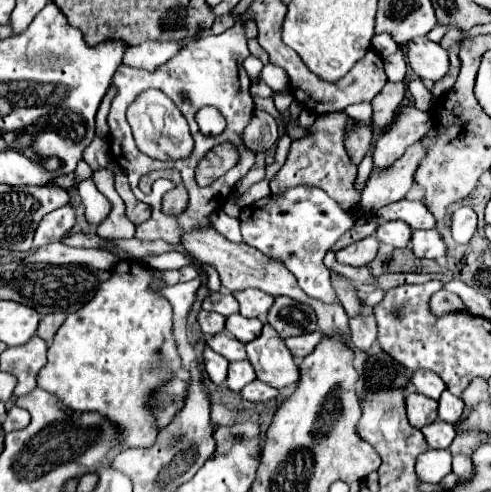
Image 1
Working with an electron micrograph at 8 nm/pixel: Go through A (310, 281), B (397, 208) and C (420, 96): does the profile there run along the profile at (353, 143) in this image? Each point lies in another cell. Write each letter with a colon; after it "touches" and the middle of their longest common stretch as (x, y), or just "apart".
A: apart
B: apart
C: apart

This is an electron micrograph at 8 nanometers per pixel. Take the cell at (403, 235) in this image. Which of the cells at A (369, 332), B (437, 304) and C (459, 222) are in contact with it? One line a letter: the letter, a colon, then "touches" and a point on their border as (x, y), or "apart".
A: apart
B: apart
C: apart

